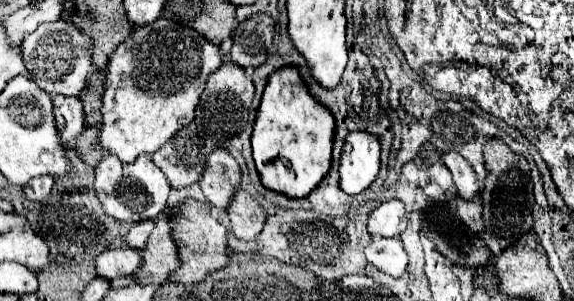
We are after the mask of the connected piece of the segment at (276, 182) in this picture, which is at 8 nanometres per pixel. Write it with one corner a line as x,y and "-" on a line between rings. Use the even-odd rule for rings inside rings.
283,67
271,73
251,133
251,151
261,185
291,199
307,197
331,167
333,133
335,125
329,109
309,97
295,67
-
283,159
287,159
291,167
287,167

